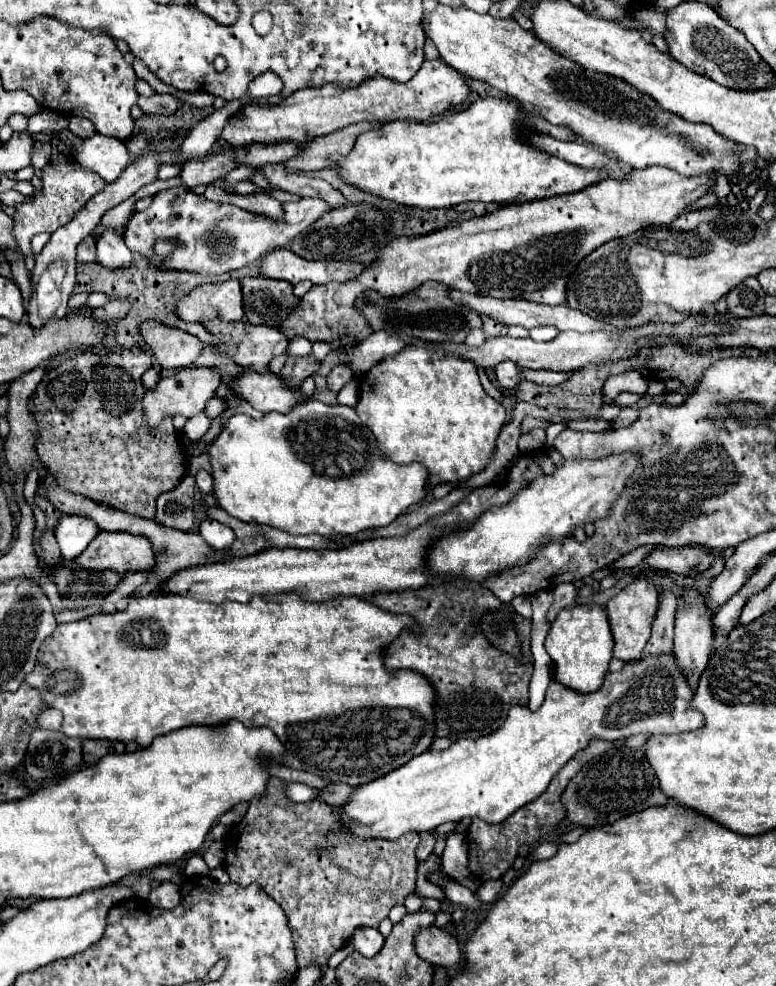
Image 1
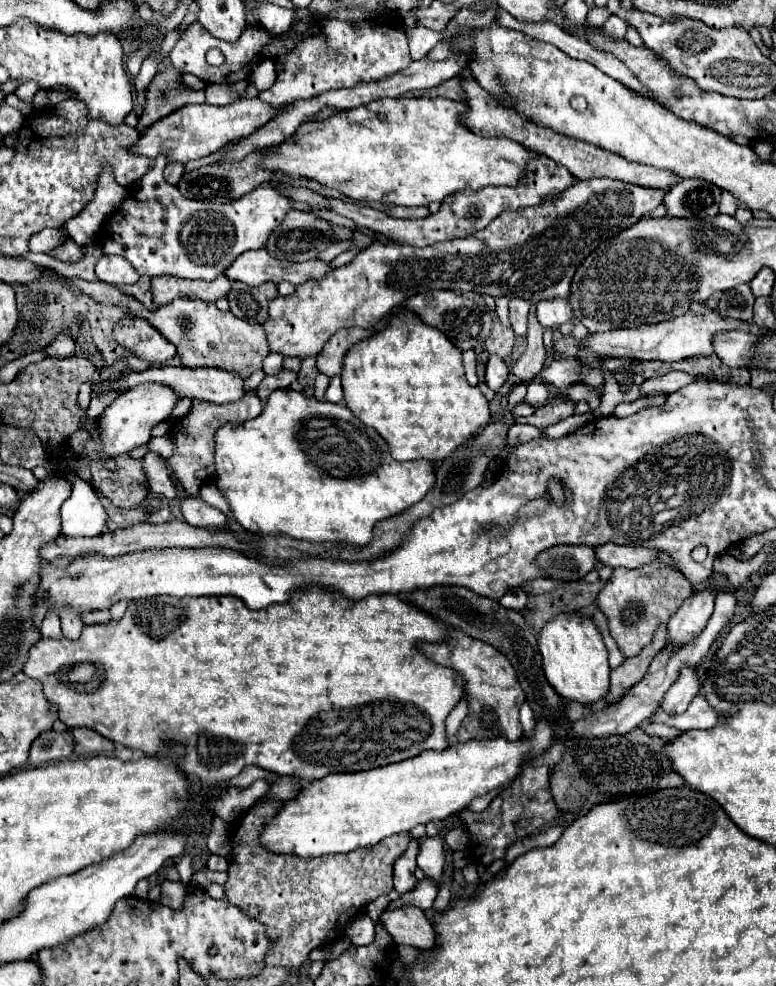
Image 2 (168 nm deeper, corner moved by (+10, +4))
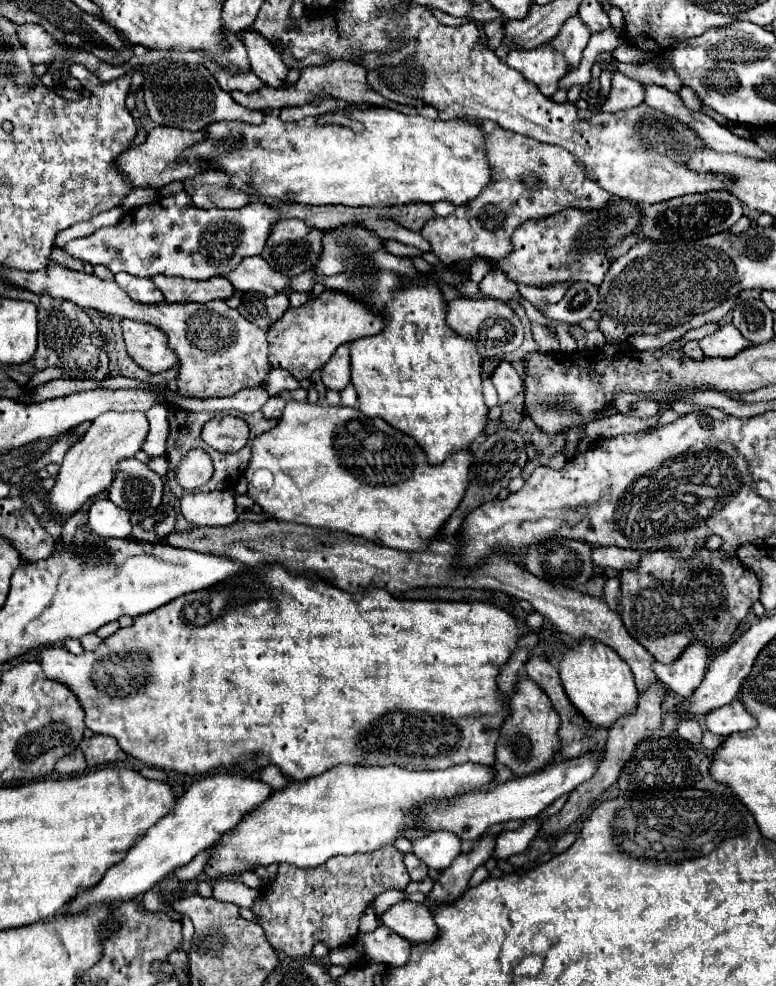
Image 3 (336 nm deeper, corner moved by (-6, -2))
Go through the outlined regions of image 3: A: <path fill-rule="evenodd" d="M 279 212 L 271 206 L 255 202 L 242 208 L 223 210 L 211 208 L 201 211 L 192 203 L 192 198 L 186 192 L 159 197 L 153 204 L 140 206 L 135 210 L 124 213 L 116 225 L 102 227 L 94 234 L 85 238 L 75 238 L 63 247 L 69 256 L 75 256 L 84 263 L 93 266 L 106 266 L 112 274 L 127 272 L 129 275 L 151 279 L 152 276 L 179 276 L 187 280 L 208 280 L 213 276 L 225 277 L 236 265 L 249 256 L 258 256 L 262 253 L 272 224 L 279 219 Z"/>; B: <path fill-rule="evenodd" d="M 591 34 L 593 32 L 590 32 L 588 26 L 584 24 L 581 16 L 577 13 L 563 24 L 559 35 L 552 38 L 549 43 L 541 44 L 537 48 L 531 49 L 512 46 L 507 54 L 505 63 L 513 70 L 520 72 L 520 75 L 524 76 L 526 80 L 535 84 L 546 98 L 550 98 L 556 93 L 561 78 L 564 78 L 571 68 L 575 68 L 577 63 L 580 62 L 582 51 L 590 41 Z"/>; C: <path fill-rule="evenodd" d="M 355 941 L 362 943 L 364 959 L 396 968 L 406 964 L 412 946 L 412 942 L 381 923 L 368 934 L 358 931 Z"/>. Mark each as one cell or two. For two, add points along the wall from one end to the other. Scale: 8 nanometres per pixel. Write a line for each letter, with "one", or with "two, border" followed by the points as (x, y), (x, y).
A: one
B: two, border (548, 43), (564, 56), (571, 67)
C: one

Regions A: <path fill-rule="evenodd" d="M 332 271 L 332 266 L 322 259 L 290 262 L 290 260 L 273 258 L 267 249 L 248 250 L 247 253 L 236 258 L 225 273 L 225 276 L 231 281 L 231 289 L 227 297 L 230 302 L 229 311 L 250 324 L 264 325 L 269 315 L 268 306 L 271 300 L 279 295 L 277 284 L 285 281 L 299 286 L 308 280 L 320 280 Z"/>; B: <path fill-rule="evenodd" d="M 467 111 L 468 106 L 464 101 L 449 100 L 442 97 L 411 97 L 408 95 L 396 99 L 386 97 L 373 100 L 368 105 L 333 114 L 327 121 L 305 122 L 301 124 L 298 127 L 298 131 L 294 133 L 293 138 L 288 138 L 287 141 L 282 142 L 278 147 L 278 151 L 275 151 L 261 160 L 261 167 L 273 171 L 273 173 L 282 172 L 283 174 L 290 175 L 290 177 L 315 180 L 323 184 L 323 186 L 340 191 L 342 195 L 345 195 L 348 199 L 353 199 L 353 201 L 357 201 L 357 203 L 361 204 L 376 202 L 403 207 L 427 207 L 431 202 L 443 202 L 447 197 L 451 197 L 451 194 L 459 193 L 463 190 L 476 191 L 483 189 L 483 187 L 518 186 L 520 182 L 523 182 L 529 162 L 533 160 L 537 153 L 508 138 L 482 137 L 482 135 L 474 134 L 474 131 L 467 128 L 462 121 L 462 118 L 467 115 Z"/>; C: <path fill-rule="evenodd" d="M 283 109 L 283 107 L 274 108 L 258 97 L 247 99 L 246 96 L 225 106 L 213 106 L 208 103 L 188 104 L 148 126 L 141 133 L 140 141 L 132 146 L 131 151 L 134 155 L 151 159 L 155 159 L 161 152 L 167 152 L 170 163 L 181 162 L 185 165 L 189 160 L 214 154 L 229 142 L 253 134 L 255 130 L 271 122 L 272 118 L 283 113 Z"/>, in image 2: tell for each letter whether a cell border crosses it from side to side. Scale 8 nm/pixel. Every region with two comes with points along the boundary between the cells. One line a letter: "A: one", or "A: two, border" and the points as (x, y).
A: two, border (231, 281), (239, 280), (252, 285), (257, 285), (263, 281), (272, 281), (276, 284)
B: one
C: one

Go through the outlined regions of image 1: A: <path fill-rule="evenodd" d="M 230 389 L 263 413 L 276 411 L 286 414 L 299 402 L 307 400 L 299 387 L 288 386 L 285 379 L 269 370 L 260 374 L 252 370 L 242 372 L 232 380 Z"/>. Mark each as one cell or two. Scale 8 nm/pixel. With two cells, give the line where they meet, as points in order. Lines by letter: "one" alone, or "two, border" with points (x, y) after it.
A: one

